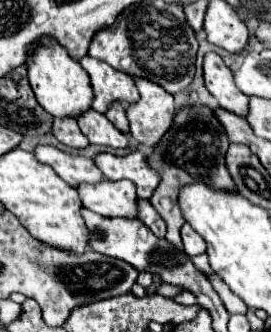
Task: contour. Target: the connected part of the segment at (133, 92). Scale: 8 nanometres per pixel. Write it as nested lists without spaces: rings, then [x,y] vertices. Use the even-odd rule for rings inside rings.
[[[81,57],[79,65],[89,73],[91,77],[91,87],[93,87],[93,109],[105,113],[111,101],[119,103],[131,103],[139,99],[139,91],[133,83],[133,77],[113,69],[105,61],[99,61],[95,57]]]

